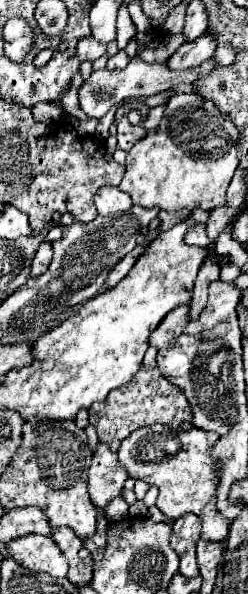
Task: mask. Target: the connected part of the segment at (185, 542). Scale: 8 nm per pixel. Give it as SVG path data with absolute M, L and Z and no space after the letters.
M184 514L172 524L170 544L180 556L180 574L192 578L198 576L196 564L196 542L200 538L200 518L196 514Z

